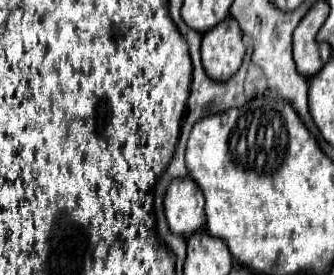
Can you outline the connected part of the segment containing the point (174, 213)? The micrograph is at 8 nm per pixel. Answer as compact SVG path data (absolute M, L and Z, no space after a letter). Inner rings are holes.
M176 179L164 197L164 213L172 233L188 237L204 227L204 195L190 179Z

